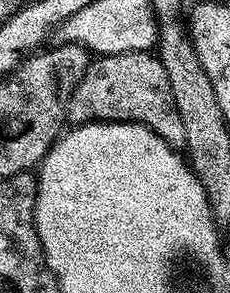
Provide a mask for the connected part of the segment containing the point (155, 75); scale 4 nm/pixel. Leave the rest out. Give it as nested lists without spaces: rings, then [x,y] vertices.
[[[150,51],[99,55],[90,62],[76,89],[72,89],[66,110],[66,123],[81,125],[95,121],[145,123],[171,145],[182,145],[186,141],[184,121],[180,121],[180,113],[174,108],[168,73],[164,73],[164,65],[157,54]]]

